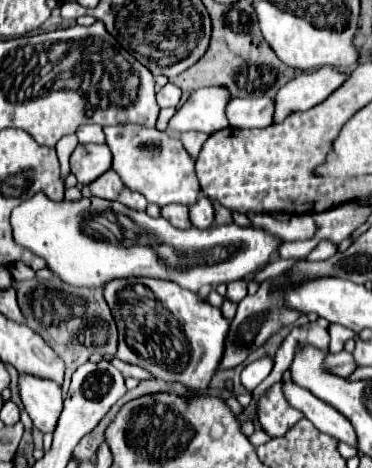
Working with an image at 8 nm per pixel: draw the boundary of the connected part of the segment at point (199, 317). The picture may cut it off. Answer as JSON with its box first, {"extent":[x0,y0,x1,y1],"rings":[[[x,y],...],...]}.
{"extent":[104,278,230,394],"rings":[[[156,278],[110,280],[110,284],[104,286],[104,298],[118,326],[118,350],[116,350],[118,360],[142,366],[154,378],[166,382],[182,382],[190,394],[204,394],[208,390],[210,380],[222,360],[224,340],[230,328],[230,322],[222,316],[220,308],[214,308],[208,302],[200,300],[196,292],[190,292],[174,282]]]}

